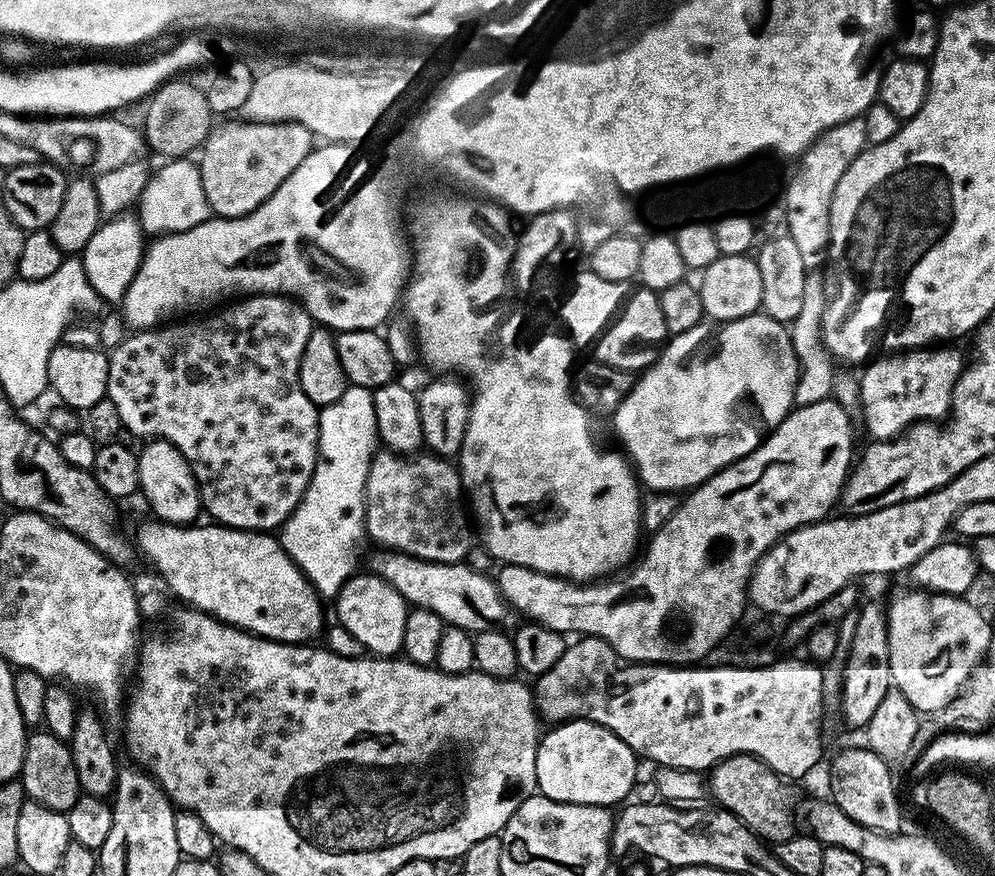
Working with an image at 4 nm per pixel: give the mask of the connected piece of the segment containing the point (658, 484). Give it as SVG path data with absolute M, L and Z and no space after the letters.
M763 314L743 316L737 320L726 320L715 325L716 329L711 332L703 323L694 326L685 332L677 332L659 349L656 360L639 373L638 379L633 383L630 394L611 413L612 428L620 439L619 447L628 457L636 474L637 481L649 493L671 492L684 494L689 490L704 484L716 472L721 472L726 466L730 466L735 460L741 460L746 454L750 454L764 439L766 433L776 428L788 415L794 404L794 390L796 389L796 351L792 348L792 338L789 329L781 321L770 318Z

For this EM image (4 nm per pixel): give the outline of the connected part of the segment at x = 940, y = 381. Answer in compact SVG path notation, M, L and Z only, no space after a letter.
M925 346L880 354L863 369L864 373L859 373L861 394L858 412L864 415L864 428L872 440L893 440L914 424L940 422L949 415L952 407L952 391L966 367L966 356L952 347L956 346Z

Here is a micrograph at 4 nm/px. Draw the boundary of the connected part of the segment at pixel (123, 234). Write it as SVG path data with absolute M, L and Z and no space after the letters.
M121 214L107 219L80 253L87 281L105 303L121 303L144 257L146 239L137 217Z

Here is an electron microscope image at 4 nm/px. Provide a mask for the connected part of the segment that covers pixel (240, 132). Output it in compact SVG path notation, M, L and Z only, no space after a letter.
M244 120L240 124L224 124L213 127L208 141L199 153L198 165L202 180L202 190L205 191L206 202L209 203L211 211L217 217L227 218L230 216L245 216L254 211L298 166L302 166L302 158L306 158L312 153L314 147L314 137L306 126L294 122L262 122L255 124L252 120Z

